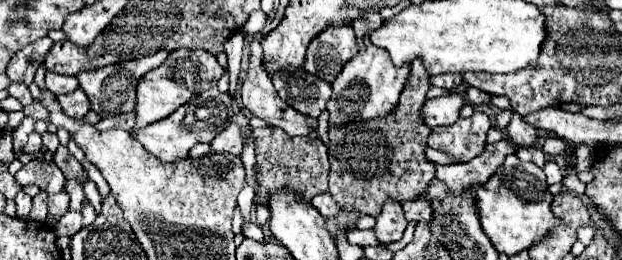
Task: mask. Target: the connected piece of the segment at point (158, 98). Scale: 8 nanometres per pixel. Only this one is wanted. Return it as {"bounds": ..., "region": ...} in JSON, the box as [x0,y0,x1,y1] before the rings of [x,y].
{"bounds":[133,48,225,130],"region":[[[187,48],[173,50],[161,66],[157,66],[141,76],[141,80],[137,84],[137,104],[135,104],[133,130],[145,128],[147,124],[153,124],[153,122],[167,118],[179,106],[189,102],[193,96],[201,94],[203,90],[209,90],[211,86],[217,86],[217,82],[223,74],[225,74],[225,68],[221,68],[217,58],[207,50],[187,50]]]}

